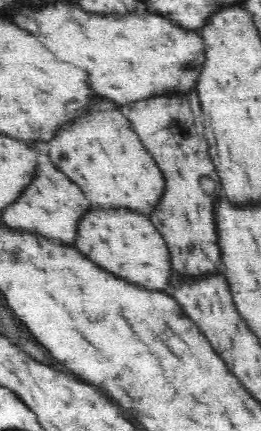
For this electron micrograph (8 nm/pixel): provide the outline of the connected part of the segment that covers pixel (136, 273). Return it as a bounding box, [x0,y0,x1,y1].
[78,210,175,292]

